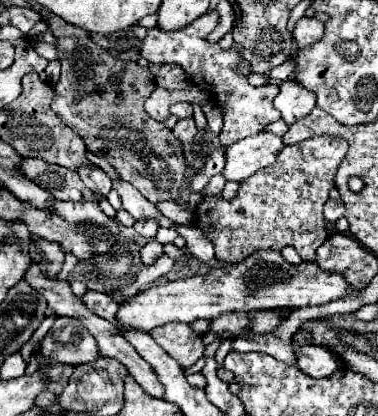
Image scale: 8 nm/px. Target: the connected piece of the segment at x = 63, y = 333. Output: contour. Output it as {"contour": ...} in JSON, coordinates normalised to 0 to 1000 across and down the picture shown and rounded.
{"contour":[[[151,764],[140,788],[108,822],[108,856],[130,856],[161,865],[172,875],[214,880],[246,875],[267,861],[257,817],[235,803],[235,793],[193,764]]]}

